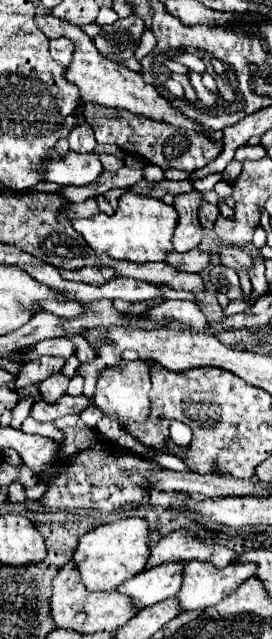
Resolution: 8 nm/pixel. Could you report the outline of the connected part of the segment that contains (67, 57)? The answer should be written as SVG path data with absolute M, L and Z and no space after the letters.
M56 38L50 40L50 56L60 64L60 66L68 66L74 54L74 44L68 38Z

